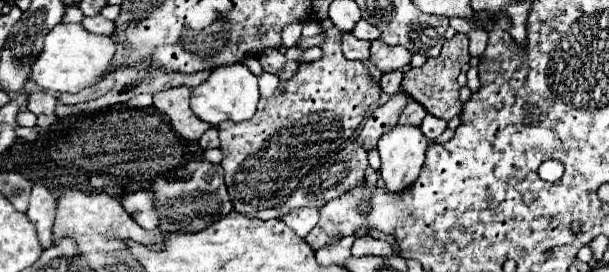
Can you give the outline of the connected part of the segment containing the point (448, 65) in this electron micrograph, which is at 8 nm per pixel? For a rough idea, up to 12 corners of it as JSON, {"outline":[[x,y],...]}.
{"outline":[[455,33],[441,55],[405,71],[401,89],[427,113],[461,113],[457,75],[469,37]]}

